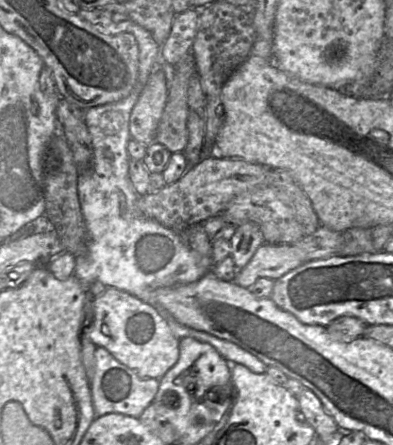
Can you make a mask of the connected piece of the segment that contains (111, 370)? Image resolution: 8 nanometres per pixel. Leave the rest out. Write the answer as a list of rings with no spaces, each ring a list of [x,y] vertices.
[[[103,347],[95,350],[95,373],[90,380],[91,396],[96,416],[120,413],[139,418],[154,401],[159,389],[159,379],[141,378],[136,372],[119,362]]]

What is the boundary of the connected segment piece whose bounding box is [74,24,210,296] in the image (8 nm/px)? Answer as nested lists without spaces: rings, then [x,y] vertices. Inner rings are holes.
[[[132,24],[130,31],[139,48],[139,71],[136,85],[130,94],[114,103],[91,107],[84,112],[84,122],[91,137],[93,147],[93,165],[88,171],[82,171],[78,177],[78,198],[88,233],[87,252],[76,258],[75,276],[86,286],[100,281],[106,287],[115,287],[134,296],[143,291],[161,287],[189,284],[201,279],[208,271],[205,260],[187,244],[183,232],[163,226],[146,216],[138,208],[139,195],[135,192],[129,178],[130,157],[127,145],[131,140],[129,121],[131,112],[143,91],[149,75],[160,60],[161,46],[143,27]]]

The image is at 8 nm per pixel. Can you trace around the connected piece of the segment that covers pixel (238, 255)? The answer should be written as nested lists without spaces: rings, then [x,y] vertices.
[[[246,222],[236,226],[230,239],[230,255],[234,260],[236,269],[246,266],[258,247],[264,242],[262,232],[256,224]]]

